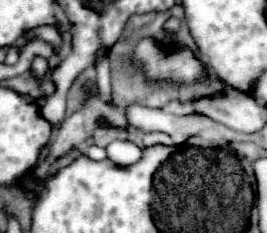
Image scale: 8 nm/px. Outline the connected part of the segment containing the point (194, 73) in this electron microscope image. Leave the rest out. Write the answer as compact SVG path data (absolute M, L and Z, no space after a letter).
M143 39L139 41L135 55L143 63L151 79L173 79L193 83L203 77L203 63L197 61L191 51L169 55L153 39Z

